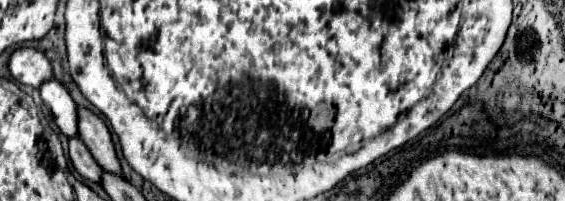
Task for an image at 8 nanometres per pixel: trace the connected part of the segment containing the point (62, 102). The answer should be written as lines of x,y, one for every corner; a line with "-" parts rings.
47,80
39,86
39,94
43,104
53,114
55,124
65,136
77,134
77,116
75,116
75,102
69,92
57,80

